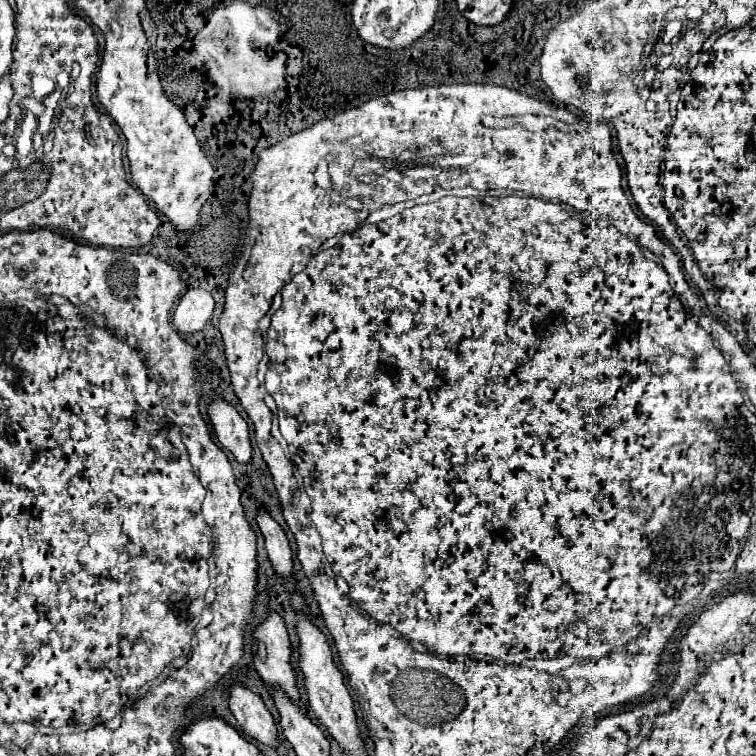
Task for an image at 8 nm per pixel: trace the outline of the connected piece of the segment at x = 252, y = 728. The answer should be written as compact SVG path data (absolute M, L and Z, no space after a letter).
M234 681L228 691L230 691L230 701L228 701L230 711L236 717L238 725L246 731L246 735L258 739L264 745L278 747L276 725L274 725L272 715L266 709L262 697L252 693L240 681Z

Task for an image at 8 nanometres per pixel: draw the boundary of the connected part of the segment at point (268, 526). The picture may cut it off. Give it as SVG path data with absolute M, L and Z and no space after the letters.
M266 509L258 511L256 523L266 539L266 551L274 569L278 571L278 575L284 575L288 579L288 587L292 587L292 551L282 527L278 525L278 521L272 519L272 515Z

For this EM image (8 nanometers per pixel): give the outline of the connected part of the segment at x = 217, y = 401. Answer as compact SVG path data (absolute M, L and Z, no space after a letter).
M214 393L210 397L208 417L220 445L226 451L230 451L240 463L248 463L252 457L248 423L240 417L240 413L230 403L226 403L226 399L220 393Z

